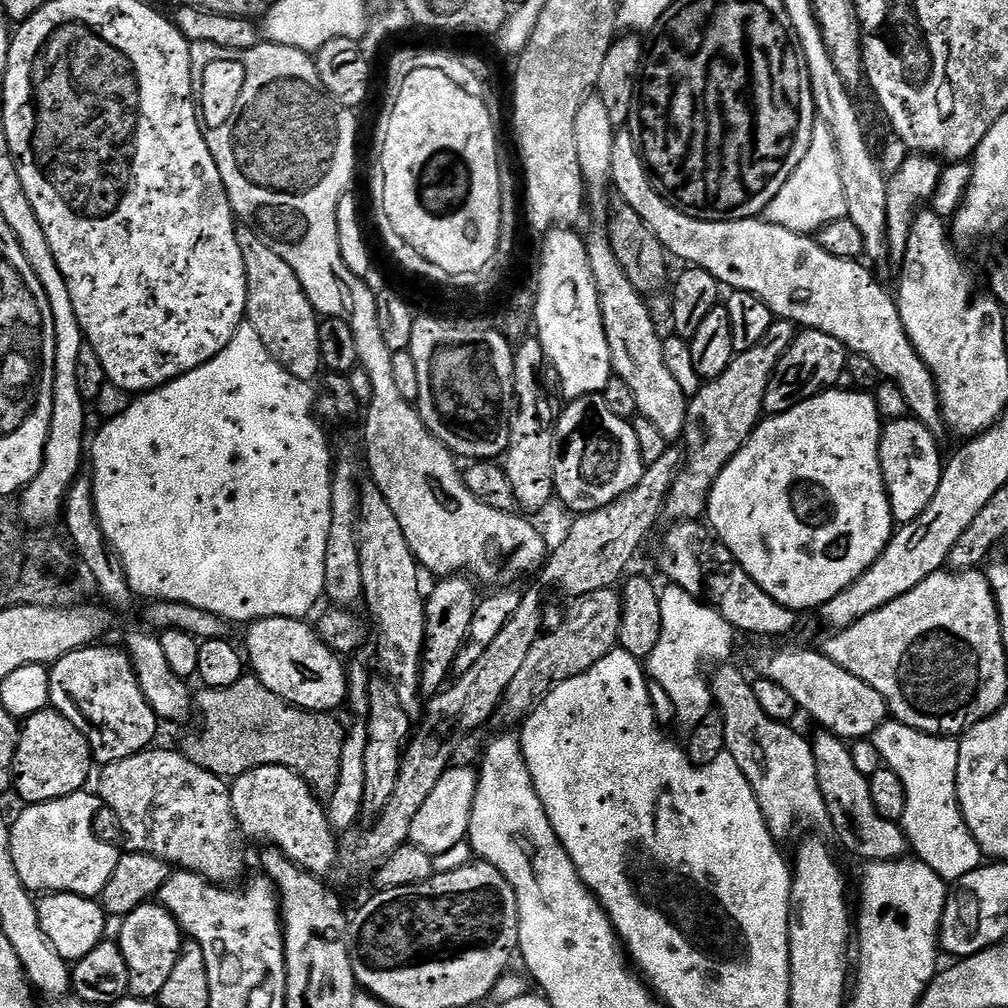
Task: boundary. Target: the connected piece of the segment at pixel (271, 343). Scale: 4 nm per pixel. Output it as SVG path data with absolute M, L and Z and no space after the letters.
M247 226L236 229L238 246L242 250L242 262L246 270L248 297L246 298L246 322L254 326L254 334L266 346L273 356L294 378L315 381L315 376L322 372L320 362L320 339L318 330L320 320L315 308L298 282L298 274L274 254L268 241L261 238Z

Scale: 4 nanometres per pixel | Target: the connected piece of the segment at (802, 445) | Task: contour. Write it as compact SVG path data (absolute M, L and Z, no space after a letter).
M825 390L811 396L809 400L803 400L801 404L794 405L790 410L785 412L778 412L769 415L767 418L761 419L760 423L756 425L756 429L752 431L751 438L738 450L738 454L734 454L734 458L727 464L723 470L718 474L718 478L712 483L712 493L708 495L708 507L706 509L706 520L712 523L714 531L720 535L722 543L728 547L727 555L731 559L736 560L740 564L742 570L746 572L770 596L770 598L777 600L782 606L800 610L800 608L812 608L812 610L819 609L820 605L830 602L830 598L837 596L842 590L846 590L846 586L850 586L862 575L869 566L873 564L879 556L884 553L884 547L894 535L894 521L892 519L892 511L890 510L890 502L888 501L888 492L884 489L884 475L880 469L880 433L882 431L882 419L880 420L880 412L876 409L876 400L864 390L847 390L848 392L832 392L836 390Z

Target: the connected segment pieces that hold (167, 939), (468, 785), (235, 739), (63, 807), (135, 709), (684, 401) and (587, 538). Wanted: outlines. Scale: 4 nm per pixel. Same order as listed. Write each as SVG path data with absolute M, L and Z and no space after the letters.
M159 902L139 904L128 916L123 917L118 945L128 967L128 989L133 997L159 997L162 986L178 962L182 943L182 931L175 918Z
M449 767L448 771L442 774L442 778L438 778L438 786L434 786L430 798L426 798L422 810L418 810L417 816L414 817L408 835L409 841L433 858L439 858L443 852L454 851L460 843L463 845L470 826L477 775L475 767Z
M245 674L238 682L234 682L234 686L229 688L204 688L197 691L194 696L194 704L198 709L198 716L204 719L204 725L197 727L192 732L196 740L190 740L185 735L183 738L188 741L188 752L184 755L187 760L194 762L195 760L220 760L220 764L224 764L224 760L228 760L228 772L237 772L239 776L246 774L250 770L254 770L252 764L257 768L262 766L282 766L288 768L292 772L297 772L302 779L311 787L313 793L320 798L330 798L336 792L339 784L340 767L342 766L342 748L345 740L345 729L340 729L340 724L335 719L335 715L326 712L308 712L305 708L295 708L290 702L286 702L282 698L278 698L278 694L274 694L274 690L266 690L266 686L262 686L262 682L257 679L254 674Z
M81 790L66 798L51 800L45 804L30 804L21 807L20 817L10 824L8 849L22 878L25 888L33 894L49 892L73 892L79 896L96 898L110 882L118 866L121 853L112 844L107 844L96 833L92 823L96 811L102 808L99 795Z
M89 646L79 648L77 652L66 654L62 659L51 665L48 681L50 690L48 698L51 707L61 712L88 740L88 748L92 759L97 765L113 764L115 760L137 756L149 747L148 744L156 736L158 719L139 688L139 680L132 666L127 651L116 648L100 648Z
M608 256L608 260L600 264L600 272L593 272L592 277L596 279L596 289L600 295L600 309L606 342L610 342L613 373L622 382L626 382L630 390L634 390L637 413L654 422L654 427L658 429L658 434L662 434L664 441L679 441L688 421L689 397L682 394L678 382L674 382L670 369L662 358L664 341L661 333L656 333L652 312L644 305L645 297L636 291L630 278L626 278L626 274L618 266L618 258L612 260L612 256Z
M666 450L658 462L645 467L642 478L624 496L610 502L605 508L577 515L572 521L566 542L552 550L547 557L539 573L541 586L557 588L565 592L568 598L613 587L615 580L619 581L629 571L628 563L635 558L640 543L647 538L648 531L656 522L656 515L661 515L664 499L681 464L681 453L679 456L672 450Z

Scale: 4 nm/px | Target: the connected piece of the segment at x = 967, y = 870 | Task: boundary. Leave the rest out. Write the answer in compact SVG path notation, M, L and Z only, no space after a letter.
M885 722L872 733L870 737L876 749L880 752L880 759L887 767L898 774L904 787L904 814L902 827L907 836L911 851L930 870L934 870L945 882L955 882L981 867L982 853L978 842L970 834L956 800L956 771L958 770L959 746L955 739L942 736L929 736L927 732L919 732L899 722Z

